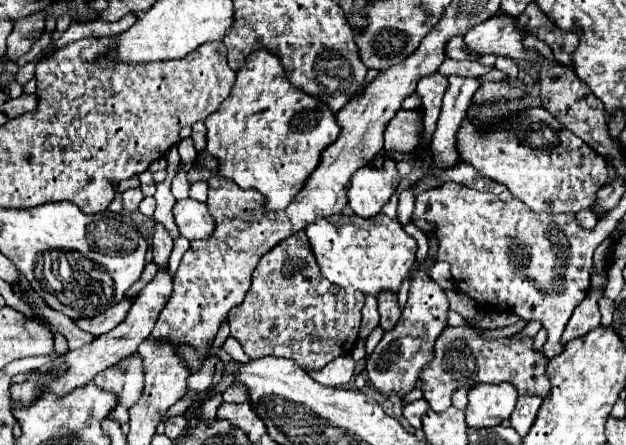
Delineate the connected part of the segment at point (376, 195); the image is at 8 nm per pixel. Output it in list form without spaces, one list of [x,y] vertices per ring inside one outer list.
[[[392,158],[382,160],[380,168],[366,164],[352,176],[348,190],[348,204],[354,210],[354,214],[362,218],[376,216],[398,188],[398,182],[400,174]]]

